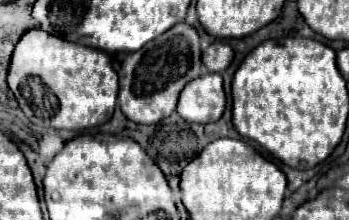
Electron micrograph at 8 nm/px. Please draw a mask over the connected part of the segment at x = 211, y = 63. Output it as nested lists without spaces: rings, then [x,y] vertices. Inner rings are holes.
[[[216,41],[202,53],[202,63],[210,73],[224,73],[234,59],[234,51],[228,43]]]

